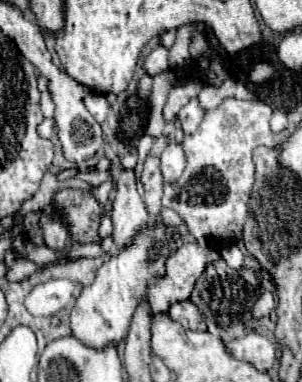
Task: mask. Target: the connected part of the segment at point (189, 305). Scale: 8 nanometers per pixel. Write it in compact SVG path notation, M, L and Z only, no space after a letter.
M193 301L173 303L173 307L169 307L169 315L171 315L171 319L179 321L187 329L195 329L195 331L205 331L207 329L205 321L203 321L203 315L199 313L199 309Z

